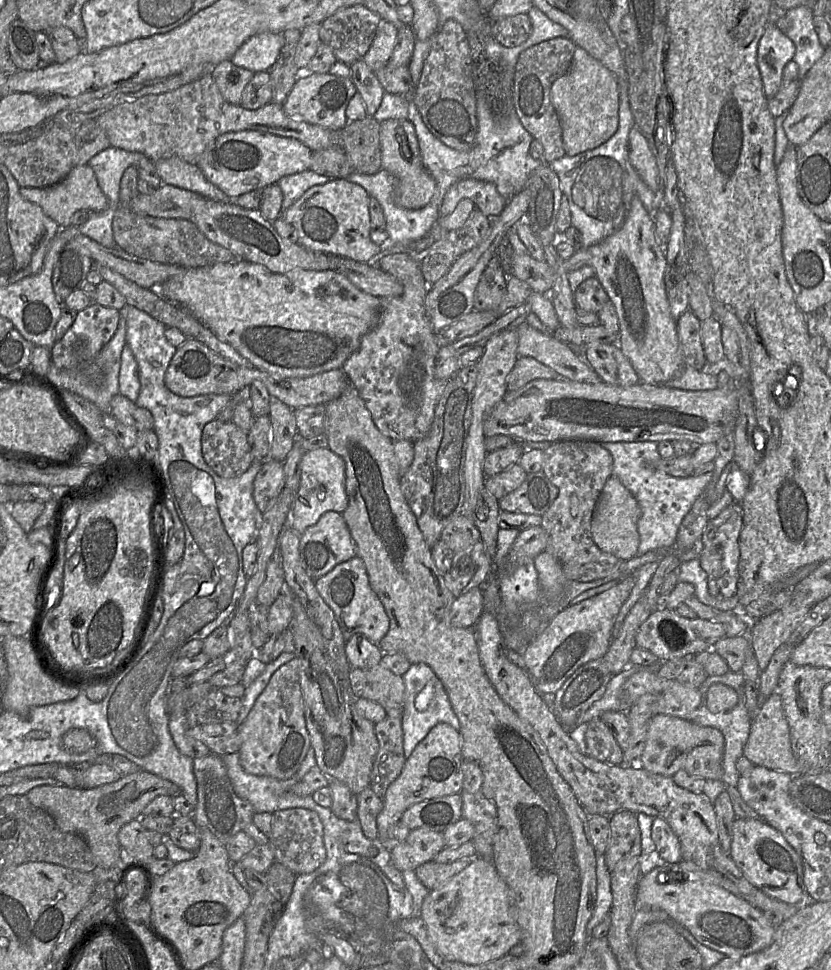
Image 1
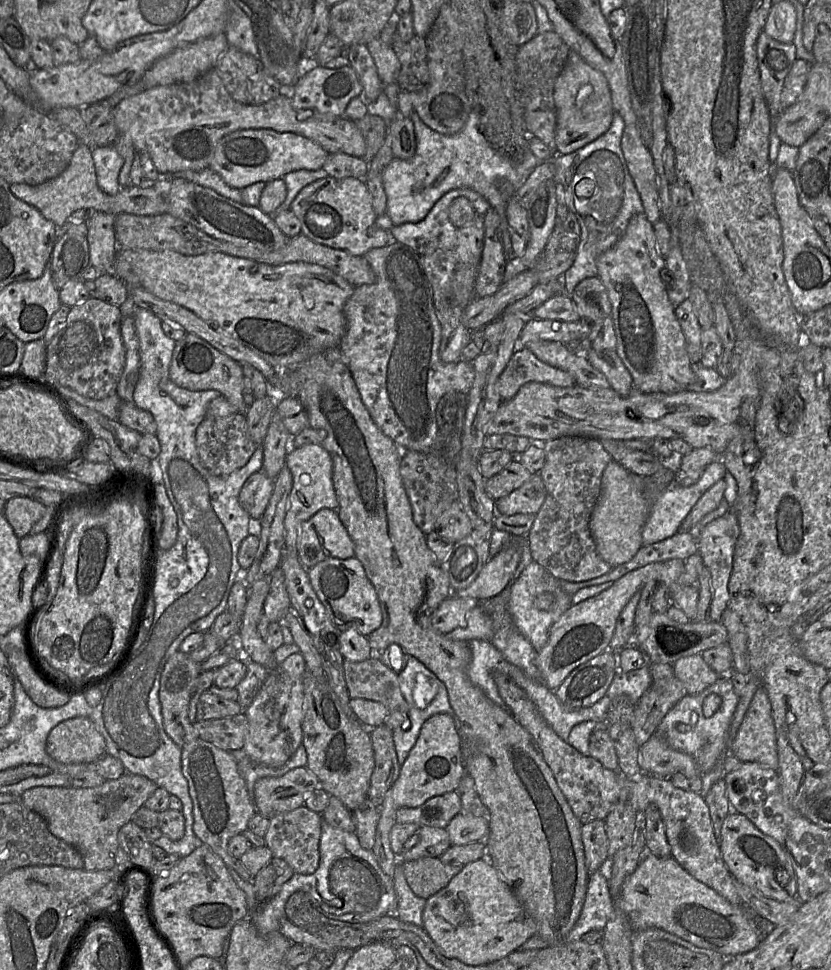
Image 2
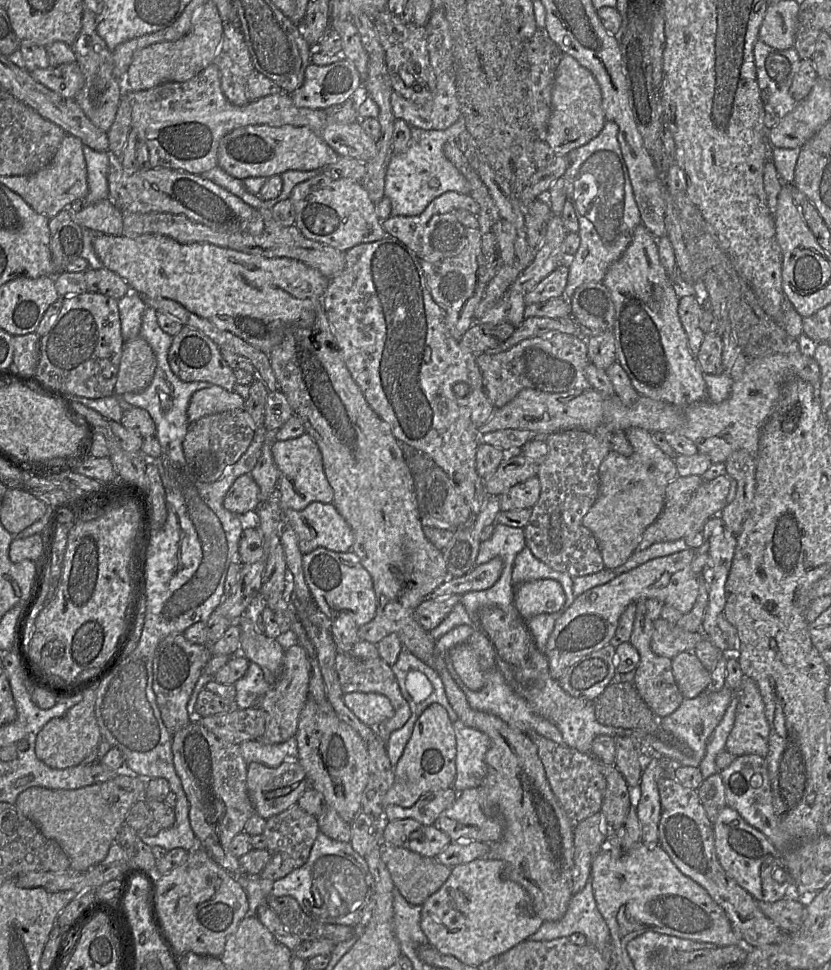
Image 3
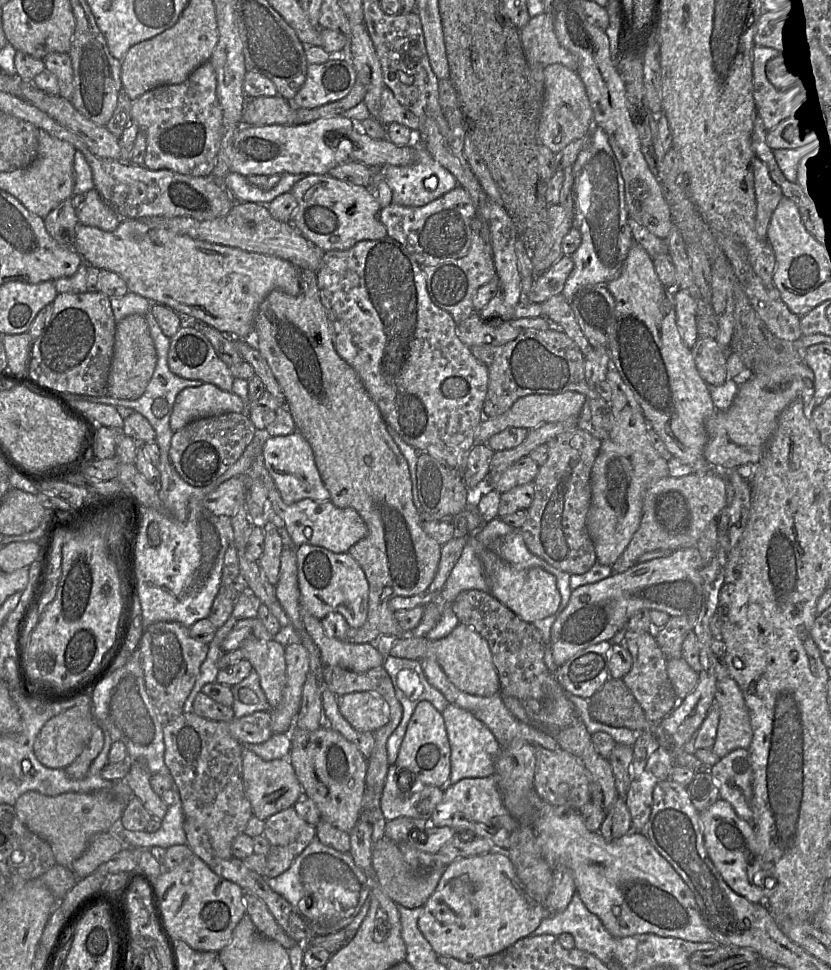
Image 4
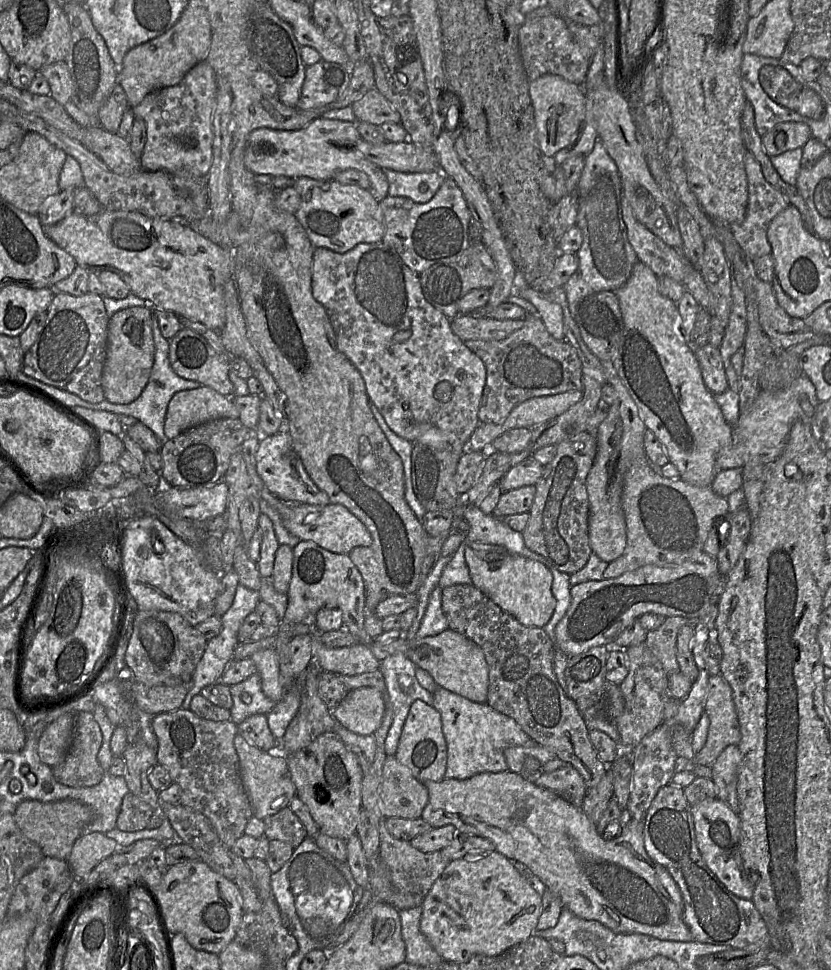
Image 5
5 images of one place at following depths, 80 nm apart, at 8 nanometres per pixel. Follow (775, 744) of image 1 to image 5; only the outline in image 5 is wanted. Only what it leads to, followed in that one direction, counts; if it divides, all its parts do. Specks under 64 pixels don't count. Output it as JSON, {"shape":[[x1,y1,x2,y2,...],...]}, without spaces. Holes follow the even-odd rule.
{"shape":[[721,675,709,677,704,714,709,718,706,743,693,759,679,757,677,771,693,771,696,765,711,766,726,747,738,745,741,740,733,692]]}

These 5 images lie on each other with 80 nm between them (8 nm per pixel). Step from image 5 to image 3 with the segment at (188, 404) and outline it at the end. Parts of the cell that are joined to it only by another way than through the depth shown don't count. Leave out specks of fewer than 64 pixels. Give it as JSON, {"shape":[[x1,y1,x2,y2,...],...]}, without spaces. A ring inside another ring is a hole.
{"shape":[[211,385,193,393,187,408,187,417,190,422,204,416,234,409,244,409,245,400,235,391]]}

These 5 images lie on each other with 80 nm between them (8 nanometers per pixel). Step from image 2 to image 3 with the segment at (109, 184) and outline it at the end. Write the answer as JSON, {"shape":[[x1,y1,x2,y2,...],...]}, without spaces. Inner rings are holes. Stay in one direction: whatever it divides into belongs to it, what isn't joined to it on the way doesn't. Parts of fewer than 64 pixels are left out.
{"shape":[[84,145,83,153,87,167,88,193,84,197,86,204,92,204,108,198,109,151,96,151]]}

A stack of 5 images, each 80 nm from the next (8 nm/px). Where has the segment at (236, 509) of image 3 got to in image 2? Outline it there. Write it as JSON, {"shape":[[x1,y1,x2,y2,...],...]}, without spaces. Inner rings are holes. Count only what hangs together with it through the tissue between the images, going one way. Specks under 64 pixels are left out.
{"shape":[[260,470,250,475,243,484,239,493,239,502,252,518,260,519,267,508,273,490,274,479]]}

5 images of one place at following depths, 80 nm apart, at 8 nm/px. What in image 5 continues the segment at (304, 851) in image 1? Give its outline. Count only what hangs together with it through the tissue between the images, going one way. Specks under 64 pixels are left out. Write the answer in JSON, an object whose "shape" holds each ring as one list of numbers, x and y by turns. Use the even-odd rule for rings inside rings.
{"shape":[[289,807,266,817,263,821,264,836,268,840,280,840,296,849,308,837,305,827]]}

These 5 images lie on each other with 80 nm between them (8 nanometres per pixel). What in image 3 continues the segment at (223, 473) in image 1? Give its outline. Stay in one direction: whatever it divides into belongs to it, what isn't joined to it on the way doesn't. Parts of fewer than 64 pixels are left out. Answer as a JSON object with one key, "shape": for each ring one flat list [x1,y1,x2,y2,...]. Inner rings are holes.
{"shape":[[244,409,215,413,190,422,182,447,192,474,200,482,215,482,227,466,235,464,245,453,255,433,256,427]]}

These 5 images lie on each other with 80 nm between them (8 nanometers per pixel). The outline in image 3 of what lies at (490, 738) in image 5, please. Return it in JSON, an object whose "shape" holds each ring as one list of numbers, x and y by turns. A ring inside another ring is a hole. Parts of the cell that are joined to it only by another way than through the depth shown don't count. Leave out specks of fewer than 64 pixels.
{"shape":[[459,719,453,722,456,738,456,776,452,788,458,793,481,786,486,776,485,754,488,736,466,726]]}

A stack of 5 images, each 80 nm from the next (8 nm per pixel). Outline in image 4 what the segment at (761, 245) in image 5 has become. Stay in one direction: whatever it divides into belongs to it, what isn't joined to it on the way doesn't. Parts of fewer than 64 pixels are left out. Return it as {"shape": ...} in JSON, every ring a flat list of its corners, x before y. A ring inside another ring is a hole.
{"shape":[[758,158,752,160,756,199,755,230,759,237,767,238,771,217,782,199,780,187,771,179,767,166]]}

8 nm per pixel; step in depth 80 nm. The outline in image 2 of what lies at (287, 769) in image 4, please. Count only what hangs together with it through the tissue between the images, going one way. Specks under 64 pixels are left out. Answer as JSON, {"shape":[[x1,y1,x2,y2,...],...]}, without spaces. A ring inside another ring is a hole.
{"shape":[[305,766,282,776,259,779,253,789,256,813,271,819,283,812,304,806,308,793,319,786,318,778]]}

